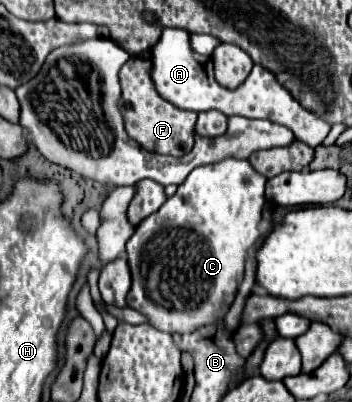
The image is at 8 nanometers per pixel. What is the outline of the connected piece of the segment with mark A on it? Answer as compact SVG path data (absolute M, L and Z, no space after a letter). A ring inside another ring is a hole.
M163 28L161 40L151 48L151 64L153 64L151 80L157 94L181 110L193 110L193 112L219 110L225 116L237 114L247 118L265 118L281 126L287 126L297 140L303 140L313 148L323 142L323 138L331 128L327 122L319 120L313 112L305 112L305 108L297 100L293 100L293 96L285 88L281 88L275 76L271 76L271 72L267 72L259 64L253 66L249 78L237 90L227 90L219 86L217 80L213 78L211 58L191 52L189 34L183 30Z

